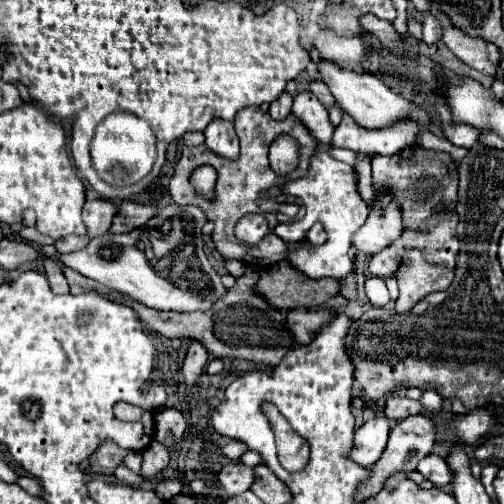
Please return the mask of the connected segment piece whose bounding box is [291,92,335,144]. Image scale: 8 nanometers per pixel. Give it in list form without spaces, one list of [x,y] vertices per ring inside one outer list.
[[[299,92],[293,102],[293,112],[291,112],[305,128],[311,130],[313,138],[321,144],[329,144],[333,136],[333,126],[329,122],[325,106],[311,94],[311,92]]]

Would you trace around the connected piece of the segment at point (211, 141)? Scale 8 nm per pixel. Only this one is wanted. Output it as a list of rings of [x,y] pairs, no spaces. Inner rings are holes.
[[[213,120],[205,128],[205,144],[219,156],[235,158],[239,156],[239,138],[235,134],[235,128],[227,120]]]

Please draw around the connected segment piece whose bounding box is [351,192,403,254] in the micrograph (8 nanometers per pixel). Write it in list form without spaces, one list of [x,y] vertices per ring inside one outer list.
[[[383,192],[375,194],[375,204],[369,212],[369,218],[355,232],[351,244],[365,254],[377,254],[383,248],[387,248],[393,240],[397,240],[401,232],[403,232],[401,210],[389,198],[389,194]]]

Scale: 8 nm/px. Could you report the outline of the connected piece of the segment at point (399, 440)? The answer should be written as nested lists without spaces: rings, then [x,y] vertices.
[[[417,414],[417,416],[407,416],[405,420],[397,422],[389,434],[389,442],[385,446],[383,456],[371,466],[371,476],[367,480],[363,480],[363,484],[359,484],[357,494],[355,494],[355,502],[363,502],[363,500],[375,496],[383,488],[383,484],[389,476],[397,474],[397,472],[415,470],[419,460],[425,458],[433,446],[435,446],[435,422],[431,418]]]

